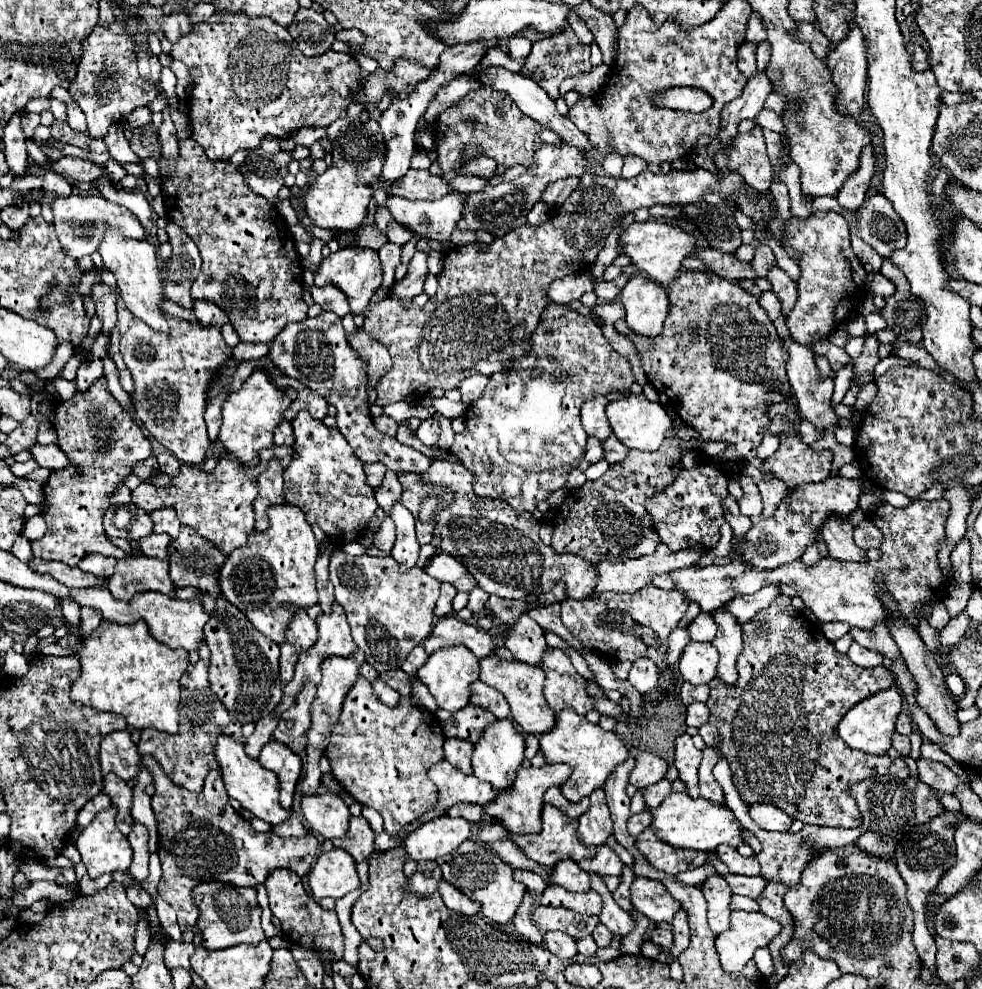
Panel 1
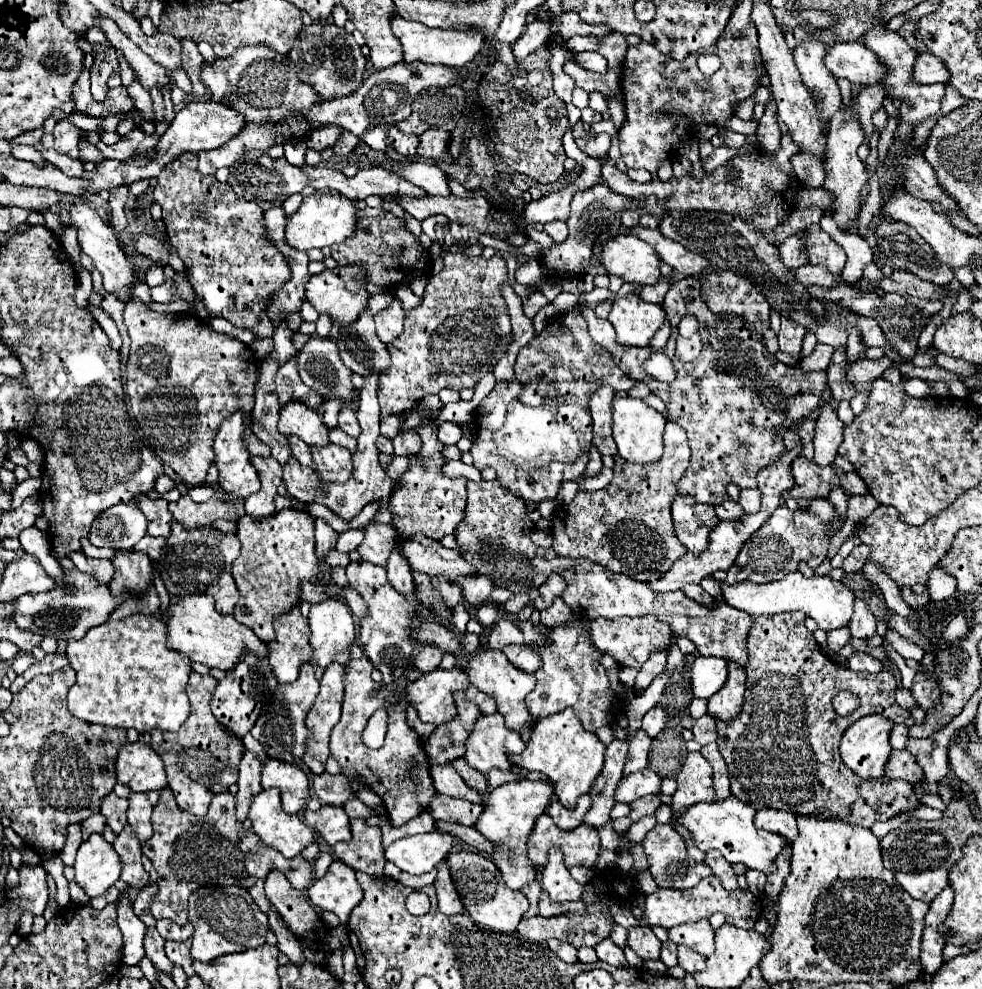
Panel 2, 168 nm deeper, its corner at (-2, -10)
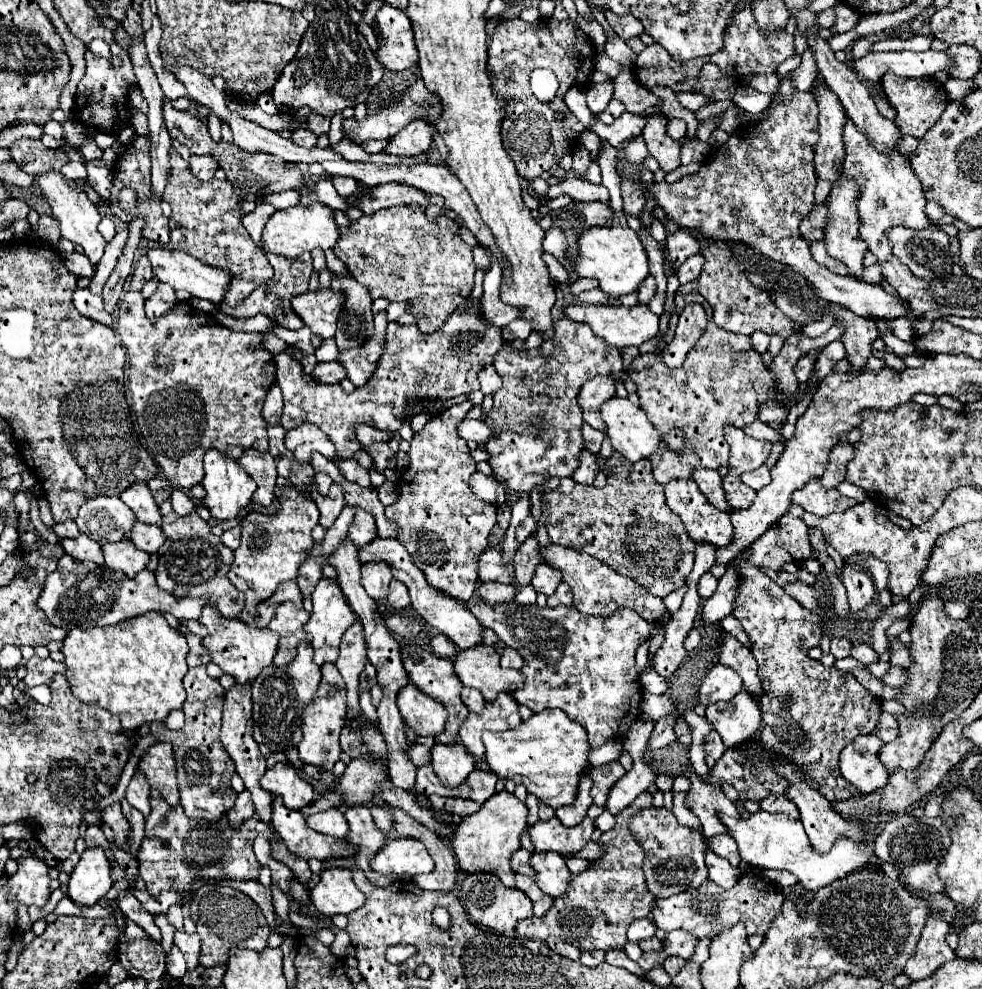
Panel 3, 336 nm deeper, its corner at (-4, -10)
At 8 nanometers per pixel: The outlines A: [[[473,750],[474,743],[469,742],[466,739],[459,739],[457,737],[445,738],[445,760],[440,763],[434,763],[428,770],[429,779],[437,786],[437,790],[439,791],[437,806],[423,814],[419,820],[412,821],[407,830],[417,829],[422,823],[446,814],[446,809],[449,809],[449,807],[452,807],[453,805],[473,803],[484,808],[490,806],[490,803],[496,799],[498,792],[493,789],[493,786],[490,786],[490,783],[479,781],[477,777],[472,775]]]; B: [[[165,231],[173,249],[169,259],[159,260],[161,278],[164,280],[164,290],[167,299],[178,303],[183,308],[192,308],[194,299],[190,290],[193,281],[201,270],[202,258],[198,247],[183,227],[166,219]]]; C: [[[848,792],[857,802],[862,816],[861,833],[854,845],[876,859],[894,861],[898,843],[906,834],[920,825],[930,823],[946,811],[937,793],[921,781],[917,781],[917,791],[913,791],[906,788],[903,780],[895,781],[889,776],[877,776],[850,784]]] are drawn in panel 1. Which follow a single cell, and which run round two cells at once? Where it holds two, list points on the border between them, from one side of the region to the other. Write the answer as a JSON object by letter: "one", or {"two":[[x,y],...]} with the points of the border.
{"A":{"two":[[445,760],[462,772],[471,774]]},"B":"one","C":"one"}

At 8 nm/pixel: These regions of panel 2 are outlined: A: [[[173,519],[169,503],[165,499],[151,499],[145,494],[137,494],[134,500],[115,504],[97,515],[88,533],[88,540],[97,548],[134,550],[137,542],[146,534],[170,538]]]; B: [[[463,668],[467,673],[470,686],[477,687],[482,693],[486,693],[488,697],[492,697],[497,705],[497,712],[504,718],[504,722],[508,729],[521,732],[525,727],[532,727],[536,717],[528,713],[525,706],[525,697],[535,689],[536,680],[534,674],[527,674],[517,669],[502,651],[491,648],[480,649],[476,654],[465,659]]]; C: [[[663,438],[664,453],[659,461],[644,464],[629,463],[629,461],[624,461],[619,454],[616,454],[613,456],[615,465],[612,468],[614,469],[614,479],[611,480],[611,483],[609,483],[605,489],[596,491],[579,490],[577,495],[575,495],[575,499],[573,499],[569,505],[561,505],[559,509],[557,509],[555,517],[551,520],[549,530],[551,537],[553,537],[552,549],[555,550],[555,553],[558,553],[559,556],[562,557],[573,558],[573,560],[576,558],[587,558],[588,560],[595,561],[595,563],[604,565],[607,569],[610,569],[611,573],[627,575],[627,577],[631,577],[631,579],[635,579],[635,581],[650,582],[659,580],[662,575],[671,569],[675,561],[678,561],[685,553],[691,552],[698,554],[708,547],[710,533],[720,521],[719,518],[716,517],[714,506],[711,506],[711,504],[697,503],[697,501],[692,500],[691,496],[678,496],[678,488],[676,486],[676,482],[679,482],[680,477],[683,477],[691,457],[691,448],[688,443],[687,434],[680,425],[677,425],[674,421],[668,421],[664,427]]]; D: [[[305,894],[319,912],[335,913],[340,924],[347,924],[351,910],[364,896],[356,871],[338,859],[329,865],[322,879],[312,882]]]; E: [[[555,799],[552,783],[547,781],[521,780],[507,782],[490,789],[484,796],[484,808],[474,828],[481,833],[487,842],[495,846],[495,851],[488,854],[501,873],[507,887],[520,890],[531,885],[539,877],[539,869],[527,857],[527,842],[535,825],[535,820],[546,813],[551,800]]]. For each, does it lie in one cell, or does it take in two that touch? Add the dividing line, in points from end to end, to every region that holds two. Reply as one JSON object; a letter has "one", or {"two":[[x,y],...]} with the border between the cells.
{"A":{"two":[[134,500],[133,502],[144,515],[147,533]]},"B":"one","C":{"two":[[677,495],[670,505],[671,520],[674,533],[688,551]]},"D":"one","E":"one"}

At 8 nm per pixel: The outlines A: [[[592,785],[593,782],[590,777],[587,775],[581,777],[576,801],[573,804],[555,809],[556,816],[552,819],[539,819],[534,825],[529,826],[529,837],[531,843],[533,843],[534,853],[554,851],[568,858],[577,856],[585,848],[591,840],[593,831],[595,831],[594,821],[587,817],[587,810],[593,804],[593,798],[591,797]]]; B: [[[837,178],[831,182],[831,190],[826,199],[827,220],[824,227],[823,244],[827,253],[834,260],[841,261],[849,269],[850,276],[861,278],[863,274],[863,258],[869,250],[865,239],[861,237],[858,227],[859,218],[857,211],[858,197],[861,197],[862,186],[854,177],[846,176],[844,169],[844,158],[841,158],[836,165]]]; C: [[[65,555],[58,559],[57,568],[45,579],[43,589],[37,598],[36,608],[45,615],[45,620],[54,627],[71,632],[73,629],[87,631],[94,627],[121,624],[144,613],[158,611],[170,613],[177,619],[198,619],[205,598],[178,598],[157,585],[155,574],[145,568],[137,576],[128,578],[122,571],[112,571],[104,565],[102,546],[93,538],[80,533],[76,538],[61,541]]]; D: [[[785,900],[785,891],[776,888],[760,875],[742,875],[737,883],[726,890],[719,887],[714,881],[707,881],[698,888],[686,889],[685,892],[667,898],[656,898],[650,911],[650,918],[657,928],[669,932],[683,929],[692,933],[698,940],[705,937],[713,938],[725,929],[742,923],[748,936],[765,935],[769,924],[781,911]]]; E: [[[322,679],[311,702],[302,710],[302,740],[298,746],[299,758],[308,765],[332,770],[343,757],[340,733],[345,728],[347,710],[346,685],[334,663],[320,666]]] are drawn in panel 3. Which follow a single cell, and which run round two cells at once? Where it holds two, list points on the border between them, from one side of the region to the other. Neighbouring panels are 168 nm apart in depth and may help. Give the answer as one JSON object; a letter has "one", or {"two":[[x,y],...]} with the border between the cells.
{"A":{"two":[[556,815],[563,824],[570,827],[586,816]]},"B":"one","C":{"two":[[65,554],[78,560],[90,560],[97,564],[103,564]]},"D":"one","E":"one"}

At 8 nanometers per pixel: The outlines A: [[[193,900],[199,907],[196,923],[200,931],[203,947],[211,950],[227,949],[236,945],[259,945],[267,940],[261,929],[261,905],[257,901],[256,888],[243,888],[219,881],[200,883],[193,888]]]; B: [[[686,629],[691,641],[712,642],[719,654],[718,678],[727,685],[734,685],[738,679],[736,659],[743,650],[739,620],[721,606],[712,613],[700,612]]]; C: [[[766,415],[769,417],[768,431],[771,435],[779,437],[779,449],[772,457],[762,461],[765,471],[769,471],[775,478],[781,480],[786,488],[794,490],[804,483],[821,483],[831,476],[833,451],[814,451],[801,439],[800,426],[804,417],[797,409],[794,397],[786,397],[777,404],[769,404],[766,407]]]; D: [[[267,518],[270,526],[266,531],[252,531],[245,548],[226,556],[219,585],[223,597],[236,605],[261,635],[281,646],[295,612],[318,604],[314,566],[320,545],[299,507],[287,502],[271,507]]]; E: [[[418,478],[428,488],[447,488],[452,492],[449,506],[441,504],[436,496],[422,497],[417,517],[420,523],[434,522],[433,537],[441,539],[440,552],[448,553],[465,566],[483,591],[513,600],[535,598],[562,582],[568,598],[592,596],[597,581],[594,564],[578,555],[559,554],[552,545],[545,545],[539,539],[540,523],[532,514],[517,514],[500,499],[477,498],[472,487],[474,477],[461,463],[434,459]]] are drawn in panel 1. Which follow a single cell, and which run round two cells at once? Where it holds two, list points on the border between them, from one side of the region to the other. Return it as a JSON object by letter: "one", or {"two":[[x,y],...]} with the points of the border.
{"A":"one","B":{"two":[[711,613],[717,628],[712,642]]},"C":"one","D":"one","E":"one"}

